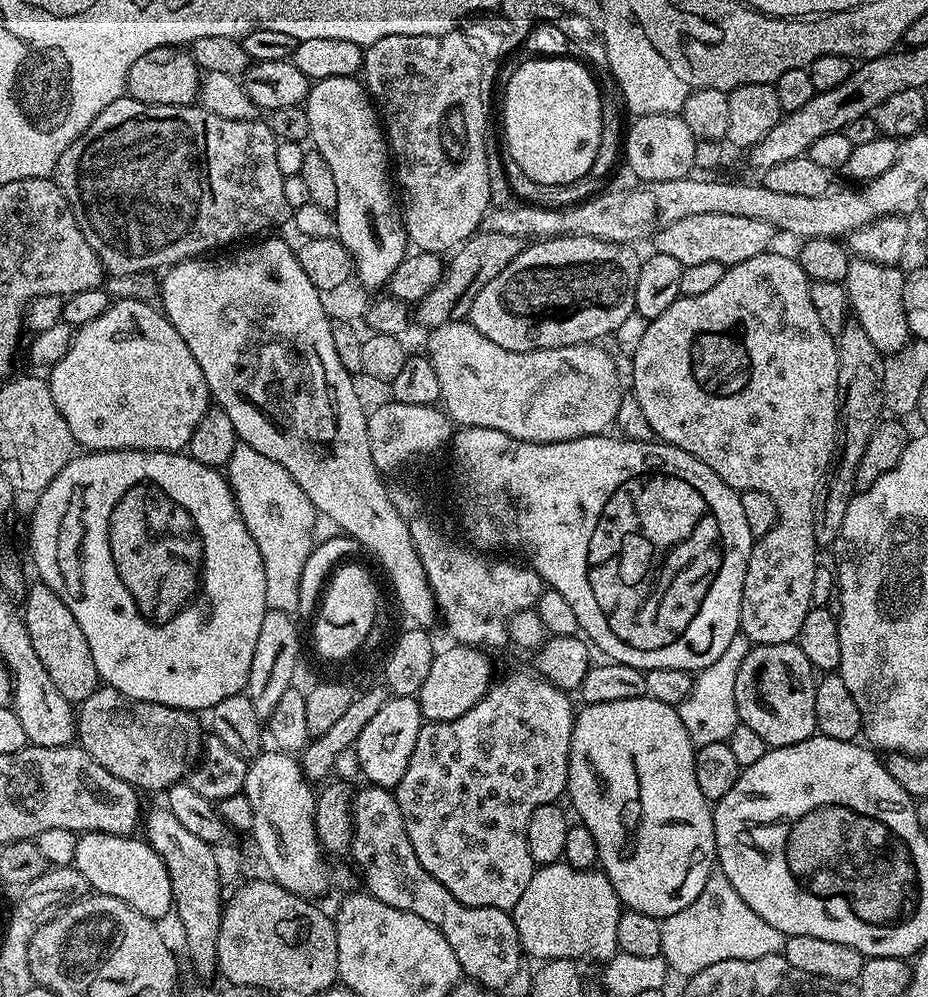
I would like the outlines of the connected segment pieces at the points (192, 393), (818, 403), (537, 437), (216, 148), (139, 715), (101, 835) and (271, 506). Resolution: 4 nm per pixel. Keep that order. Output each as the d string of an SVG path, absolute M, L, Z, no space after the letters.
M116 300L109 303L108 308L94 322L86 322L75 329L70 350L56 364L51 365L46 379L50 386L50 394L54 398L54 406L58 406L58 414L66 418L66 426L70 426L70 434L76 439L81 449L90 452L113 452L114 450L138 450L139 452L184 452L190 442L190 434L194 434L194 428L198 422L208 413L210 407L210 393L206 374L202 374L202 366L194 354L190 354L190 346L182 342L182 334L174 330L174 326L164 315L163 311L155 303L147 304L144 300Z
M769 250L754 258L746 258L746 262L725 267L722 279L706 294L697 296L681 296L667 310L662 310L658 318L647 321L646 332L639 343L638 350L630 358L632 364L632 396L653 432L665 444L673 444L676 448L686 450L698 462L710 466L722 482L731 488L743 490L762 490L762 494L770 494L776 507L776 524L759 537L752 545L750 562L746 566L746 578L742 582L742 610L740 611L740 632L753 646L757 644L791 644L795 641L798 630L802 630L802 622L808 611L814 607L812 591L816 588L816 552L818 545L814 538L814 502L816 489L828 469L830 458L836 449L836 414L840 411L840 387L838 386L838 350L833 336L822 326L822 318L818 318L818 310L814 310L814 302L810 298L812 285L802 266L791 255L783 256L777 250Z
M467 319L455 320L449 324L443 324L437 328L431 329L427 333L428 349L426 355L428 361L432 364L434 374L438 378L440 387L439 403L453 425L463 426L465 428L489 428L490 430L502 430L515 440L525 440L535 444L557 444L563 440L577 440L580 436L599 436L607 433L608 428L616 420L616 415L620 412L620 372L616 369L616 364L612 361L612 356L606 349L600 348L599 343L575 344L574 346L562 346L561 348L543 348L542 350L526 350L525 352L515 352L514 350L505 350L503 346L497 346L495 342L490 342L486 334L478 334L474 326L468 323Z
M125 94L119 100L110 102L110 106L106 106L106 110L102 110L102 114L98 114L98 118L94 118L94 122L86 126L83 134L60 155L56 163L54 179L64 197L70 202L74 218L82 234L86 234L86 242L90 242L94 254L98 254L105 273L112 275L113 272L116 276L136 276L139 272L150 271L151 268L167 270L173 264L182 263L183 260L195 260L205 254L215 253L212 252L215 248L224 248L227 244L239 245L241 242L263 237L271 233L268 232L271 228L276 228L287 220L289 223L294 210L284 197L282 182L285 176L282 170L278 170L277 143L277 138L270 130L268 123L260 118L234 122L230 118L218 118L218 114L210 114L199 106L147 104L133 100L131 96Z
M107 686L96 688L90 698L79 701L75 717L79 747L86 749L90 758L94 758L98 766L102 766L102 770L110 770L114 778L122 778L122 782L144 794L164 794L172 785L181 783L190 768L188 756L195 757L202 748L201 717L197 713L188 712L184 708L171 708L154 702L135 700Z
M86 832L76 841L75 868L86 878L93 893L118 898L126 906L134 906L138 914L146 914L153 922L160 922L173 911L170 874L162 866L162 858L154 854L148 841L131 836L115 836L105 832Z
M238 442L234 446L234 454L230 454L230 462L226 465L226 475L228 485L232 487L232 493L236 499L238 510L242 514L242 522L246 522L246 530L250 530L250 538L254 538L254 546L258 546L258 554L262 554L262 566L266 570L266 602L269 609L273 612L299 613L298 590L302 586L302 569L306 567L306 558L310 558L314 547L314 539L312 540L309 534L315 520L318 520L316 507L310 502L310 498L306 498L302 486L298 486L298 482L294 482L294 478L290 478L290 470L286 470L286 466L278 466L278 462L274 462L271 458L266 458L266 454L258 454L258 450L254 450L254 446L250 446L249 444Z

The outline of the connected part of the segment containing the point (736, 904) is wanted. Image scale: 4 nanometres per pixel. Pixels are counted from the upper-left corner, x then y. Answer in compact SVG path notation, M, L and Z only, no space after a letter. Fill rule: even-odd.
M716 870L710 878L706 878L706 886L702 886L702 894L686 906L686 910L678 910L678 914L670 914L660 920L662 930L662 946L660 956L680 978L698 974L698 970L706 970L706 966L714 966L714 962L726 962L726 958L766 958L779 956L784 950L786 937L770 922L758 918L746 902L730 886L730 878Z

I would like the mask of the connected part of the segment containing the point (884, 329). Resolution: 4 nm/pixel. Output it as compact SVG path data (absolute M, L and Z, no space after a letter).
M859 258L848 261L848 273L842 283L848 289L851 315L855 323L864 327L866 338L874 342L874 346L881 354L902 351L910 344L910 333L902 300L904 277L905 273L891 264L879 264L873 260Z

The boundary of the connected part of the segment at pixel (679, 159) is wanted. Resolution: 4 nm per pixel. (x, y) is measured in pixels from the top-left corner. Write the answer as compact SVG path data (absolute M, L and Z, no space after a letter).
M667 112L666 114L650 114L649 116L637 116L635 119L631 121L633 124L629 126L627 125L626 131L622 136L622 160L628 163L628 168L630 171L636 175L635 179L637 181L643 182L646 180L653 180L654 182L666 182L670 178L682 178L683 176L689 175L695 169L695 160L694 160L694 148L697 142L696 135L690 130L690 126L686 126L686 122L684 121L683 115L673 114L671 112Z

